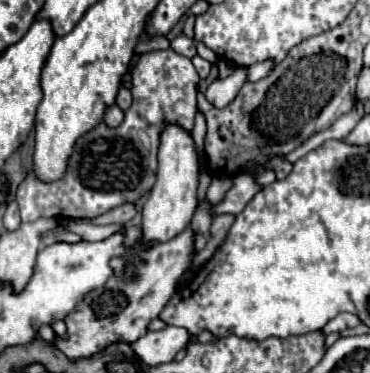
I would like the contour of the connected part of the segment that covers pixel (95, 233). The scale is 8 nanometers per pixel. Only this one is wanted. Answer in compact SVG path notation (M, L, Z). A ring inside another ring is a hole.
M69 220L67 224L63 224L69 232L79 234L83 240L87 242L99 242L109 238L111 234L119 232L123 226L121 224L107 224L107 226L97 226L97 224L89 224L89 222L81 222L81 220Z

